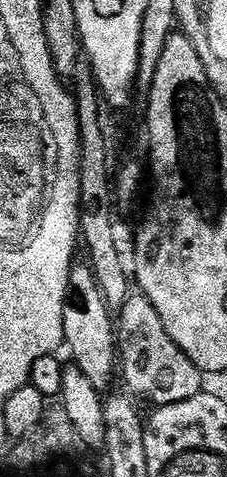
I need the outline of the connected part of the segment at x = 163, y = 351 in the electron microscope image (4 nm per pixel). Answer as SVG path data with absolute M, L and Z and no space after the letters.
M136 295L128 296L123 305L123 314L117 317L117 345L121 350L121 377L127 380L127 385L132 389L132 394L140 393L147 401L152 401L152 406L172 405L187 399L193 399L204 388L204 374L193 364L190 359L173 343L169 331L165 331L165 323L161 323L161 315L153 307L149 298Z

